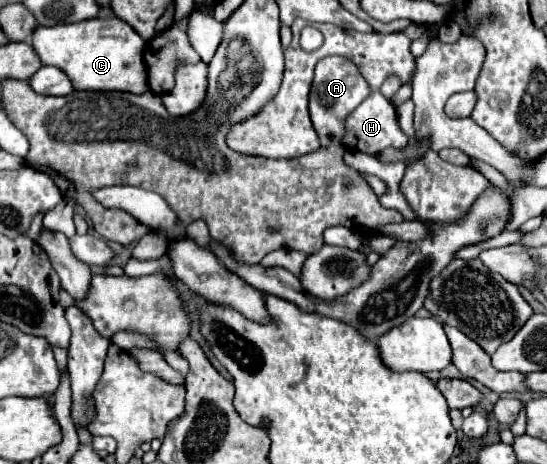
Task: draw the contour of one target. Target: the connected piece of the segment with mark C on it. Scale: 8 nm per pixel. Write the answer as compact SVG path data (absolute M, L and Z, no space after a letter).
M95 17L55 27L35 27L31 47L43 65L63 69L75 91L147 91L147 71L143 65L145 41L119 17Z

